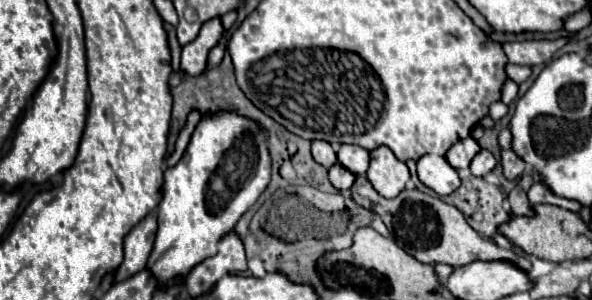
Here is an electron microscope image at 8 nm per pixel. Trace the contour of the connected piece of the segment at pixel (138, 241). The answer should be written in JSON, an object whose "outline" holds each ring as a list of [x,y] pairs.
{"outline":[[[148,215],[126,235],[124,261],[116,269],[116,279],[124,279],[124,275],[132,275],[132,271],[140,271],[140,267],[146,267],[146,261],[154,247],[156,229],[158,229],[156,215]]]}

